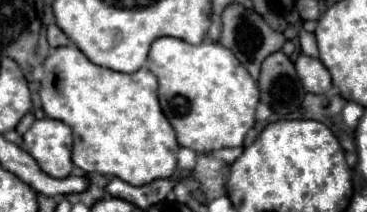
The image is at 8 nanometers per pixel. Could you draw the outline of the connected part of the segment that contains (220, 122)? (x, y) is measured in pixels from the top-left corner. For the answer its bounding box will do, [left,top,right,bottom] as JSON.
[145,37,259,153]

